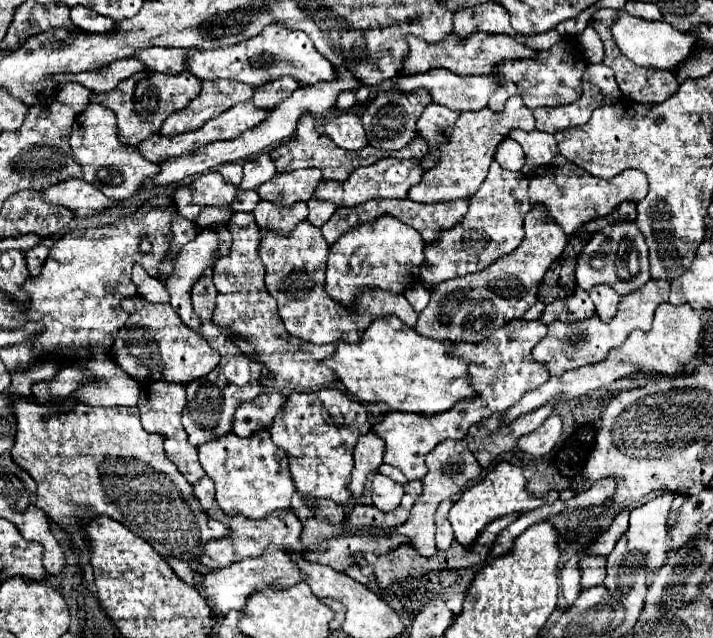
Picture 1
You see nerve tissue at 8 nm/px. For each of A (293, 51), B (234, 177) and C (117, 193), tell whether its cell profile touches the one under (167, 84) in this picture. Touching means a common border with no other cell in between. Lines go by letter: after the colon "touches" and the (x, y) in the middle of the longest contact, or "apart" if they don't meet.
A: touches (193, 74)
B: apart
C: touches (116, 123)

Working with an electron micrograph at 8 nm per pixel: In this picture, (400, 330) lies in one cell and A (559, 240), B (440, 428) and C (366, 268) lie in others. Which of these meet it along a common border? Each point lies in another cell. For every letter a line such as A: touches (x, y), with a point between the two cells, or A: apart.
A: touches (428, 337)
B: touches (457, 402)
C: apart

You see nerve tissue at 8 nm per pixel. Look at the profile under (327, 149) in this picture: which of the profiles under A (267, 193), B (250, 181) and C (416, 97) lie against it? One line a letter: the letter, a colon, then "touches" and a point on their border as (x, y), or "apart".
A: touches (304, 167)
B: touches (273, 161)
C: touches (391, 150)

